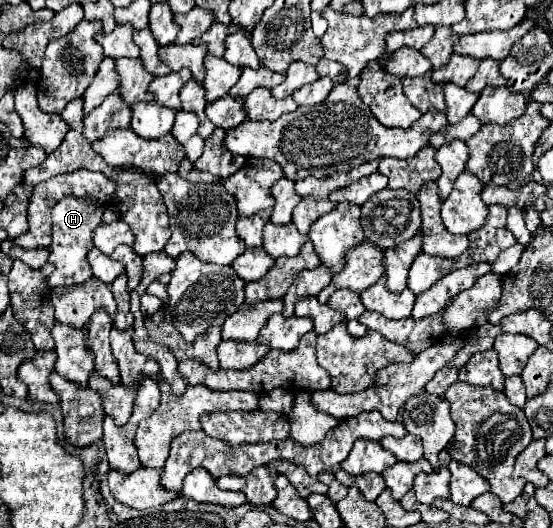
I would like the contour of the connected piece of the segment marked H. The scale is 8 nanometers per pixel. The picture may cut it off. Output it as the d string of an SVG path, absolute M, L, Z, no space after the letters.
M67 197L53 207L53 243L49 247L51 251L49 261L55 265L55 271L47 279L49 289L71 287L91 277L91 267L87 267L87 253L93 247L91 239L95 227L101 223L101 213L103 213L103 205L93 199Z

